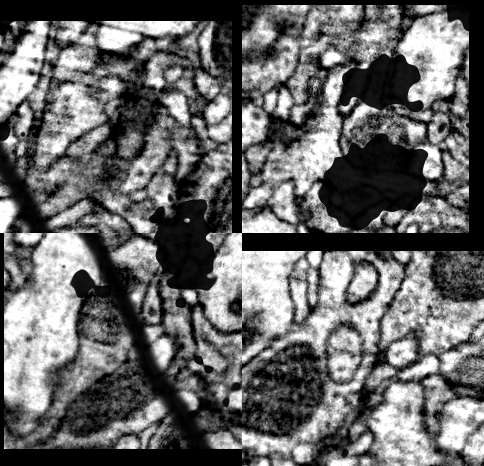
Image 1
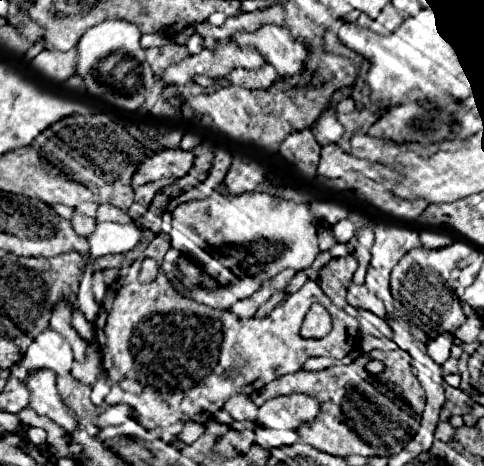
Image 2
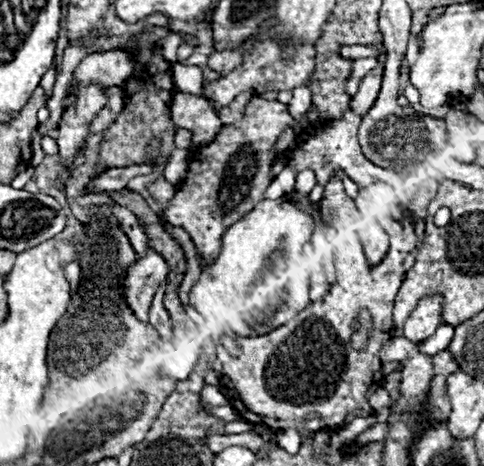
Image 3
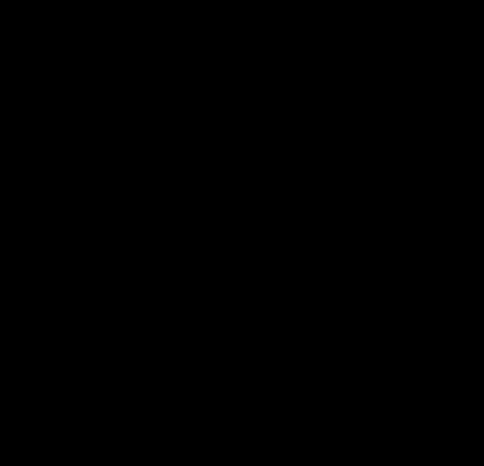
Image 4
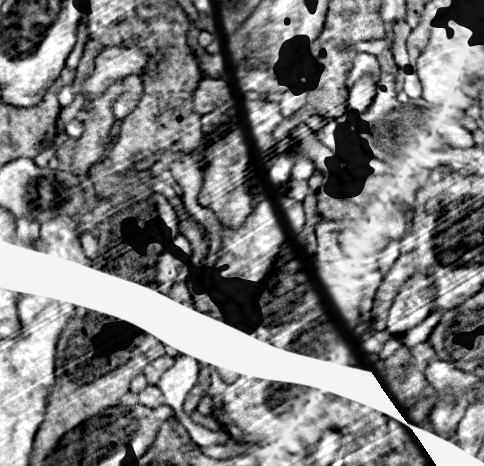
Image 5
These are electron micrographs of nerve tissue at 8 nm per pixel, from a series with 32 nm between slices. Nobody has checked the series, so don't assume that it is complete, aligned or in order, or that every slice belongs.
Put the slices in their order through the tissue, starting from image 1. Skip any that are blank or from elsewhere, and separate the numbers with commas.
1, 3, 2, 5

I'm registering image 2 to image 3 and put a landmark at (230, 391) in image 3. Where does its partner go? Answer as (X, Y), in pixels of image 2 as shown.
(110, 300)

